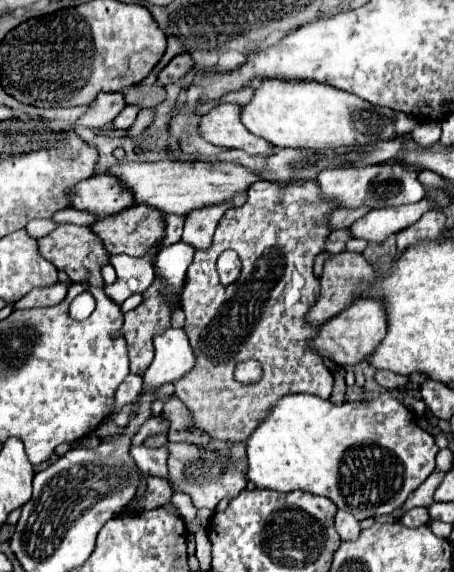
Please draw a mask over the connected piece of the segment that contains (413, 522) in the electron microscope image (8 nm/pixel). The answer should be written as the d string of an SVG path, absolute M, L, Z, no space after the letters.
M415 507L401 517L401 523L407 527L421 527L421 525L427 525L429 521L431 521L431 517L425 507Z

